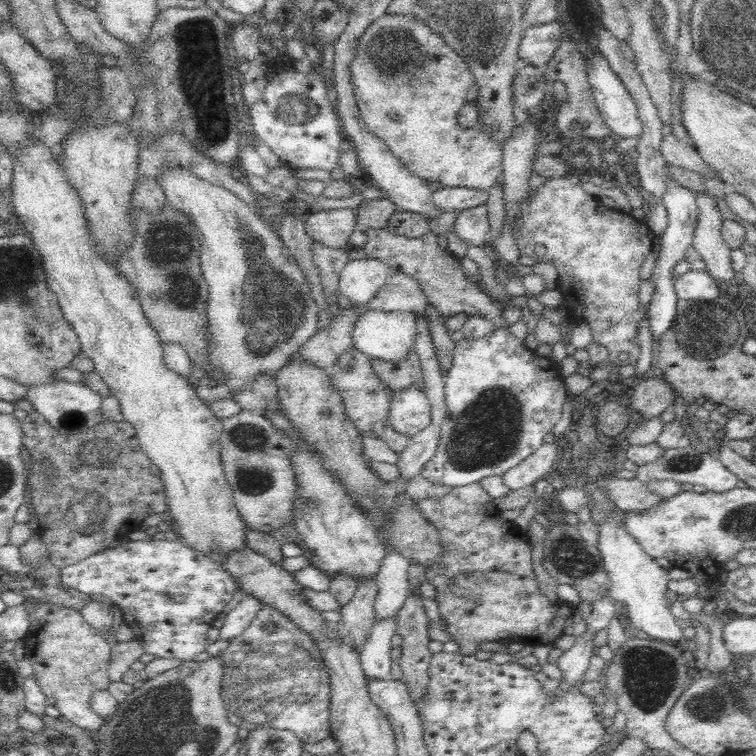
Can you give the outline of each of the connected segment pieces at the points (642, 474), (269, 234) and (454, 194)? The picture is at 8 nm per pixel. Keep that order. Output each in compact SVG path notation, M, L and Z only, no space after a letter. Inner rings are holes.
M684 447L665 450L655 461L638 465L635 469L635 478L640 482L648 480L672 480L675 485L678 483L688 482L688 484L700 484L706 491L726 492L736 488L740 478L732 474L717 458L714 452L702 452L696 448Z
M164 167L157 183L166 194L168 203L190 219L196 237L200 239L199 263L208 289L206 314L209 361L225 374L223 381L216 381L206 375L198 363L190 362L191 375L187 381L196 396L207 405L222 398L232 399L232 392L248 388L252 378L280 370L292 353L298 353L309 338L320 331L317 323L318 305L314 302L311 287L305 282L302 270L292 268L288 262L288 254L275 223L260 218L256 207L248 206L229 190L196 177L188 167Z
M464 187L444 188L434 191L433 204L435 208L444 212L460 213L462 210L474 208L474 206L485 205L487 202L487 191L484 189L472 189Z

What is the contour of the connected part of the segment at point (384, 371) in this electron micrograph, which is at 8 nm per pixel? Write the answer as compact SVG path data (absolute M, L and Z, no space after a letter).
M413 351L405 360L396 363L372 359L371 365L379 379L392 391L421 385L422 367L418 356Z

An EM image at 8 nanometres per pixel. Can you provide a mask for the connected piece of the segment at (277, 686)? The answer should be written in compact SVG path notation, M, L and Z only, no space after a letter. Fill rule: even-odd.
M265 606L256 614L256 618L241 636L228 643L221 654L223 662L222 698L227 716L234 714L238 718L240 728L255 730L256 728L279 728L292 731L301 742L314 744L331 736L330 724L330 675L323 663L320 651L312 637L300 631L288 617L276 609ZM272 624L276 627L274 634L269 634L264 626Z

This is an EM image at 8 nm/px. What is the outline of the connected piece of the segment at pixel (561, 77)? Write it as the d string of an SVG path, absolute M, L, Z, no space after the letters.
M560 38L554 56L552 56L552 59L547 63L544 76L545 79L550 82L562 81L562 83L566 85L568 102L566 102L566 104L560 108L560 112L556 114L556 126L562 136L574 139L574 142L584 139L595 142L612 134L608 126L604 123L595 99L593 98L585 60L570 39Z

